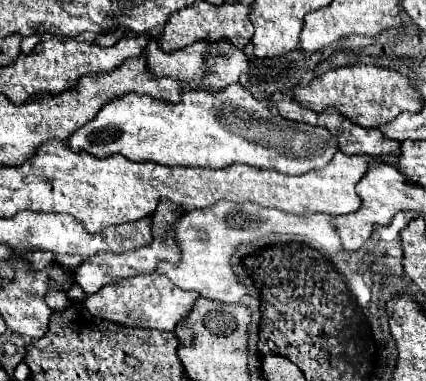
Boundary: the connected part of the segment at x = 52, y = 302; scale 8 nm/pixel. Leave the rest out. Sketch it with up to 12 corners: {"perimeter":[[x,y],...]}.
{"perimeter":[[49,291],[47,305],[63,311],[71,305],[65,291]]}

